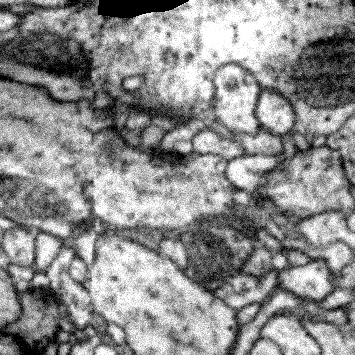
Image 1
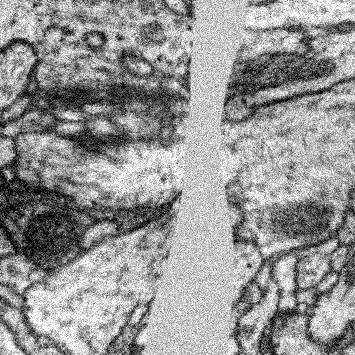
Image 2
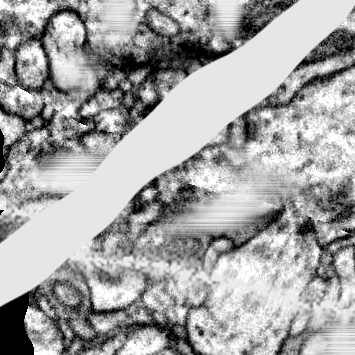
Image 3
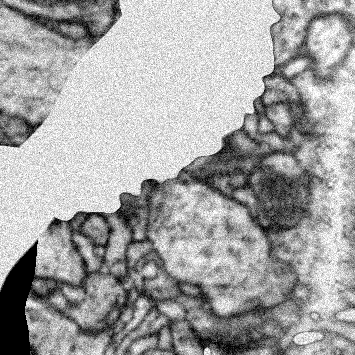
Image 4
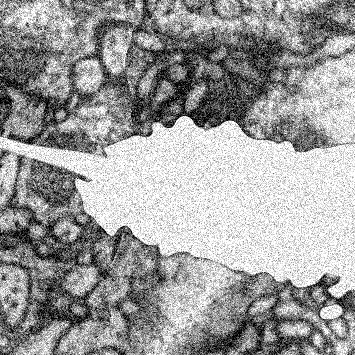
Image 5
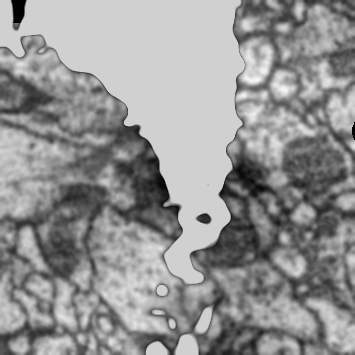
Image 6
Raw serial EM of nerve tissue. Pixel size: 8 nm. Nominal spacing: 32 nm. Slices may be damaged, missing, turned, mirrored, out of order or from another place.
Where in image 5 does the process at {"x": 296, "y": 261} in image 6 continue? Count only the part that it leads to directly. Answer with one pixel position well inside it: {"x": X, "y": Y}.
{"x": 80, "y": 280}

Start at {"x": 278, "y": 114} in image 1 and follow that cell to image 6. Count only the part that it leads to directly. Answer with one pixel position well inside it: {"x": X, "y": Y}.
{"x": 283, "y": 84}

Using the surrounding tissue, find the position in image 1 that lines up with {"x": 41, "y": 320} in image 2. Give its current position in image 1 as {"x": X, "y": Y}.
{"x": 216, "y": 339}

